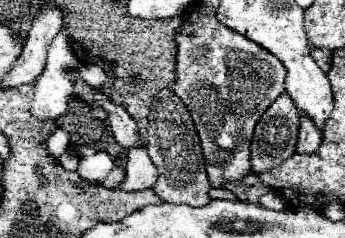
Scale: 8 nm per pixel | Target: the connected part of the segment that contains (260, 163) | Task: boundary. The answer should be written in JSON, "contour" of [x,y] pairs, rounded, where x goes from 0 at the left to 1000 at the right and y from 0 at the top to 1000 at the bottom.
{"contour":[[[829,395],[806,403],[788,445],[759,479],[736,538],[736,580],[730,580],[730,723],[777,723],[800,689],[817,689],[858,639],[858,588],[864,588],[864,521],[870,496],[858,479],[858,445],[846,412]]]}

